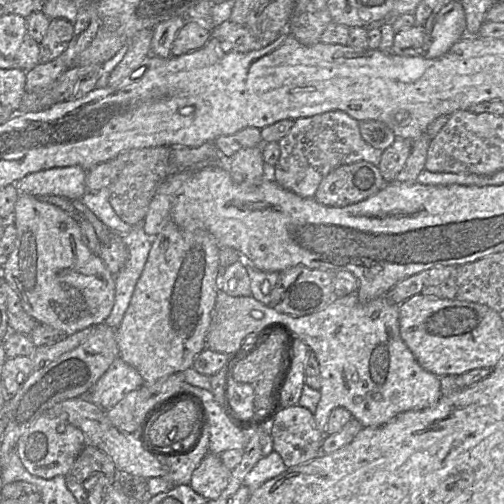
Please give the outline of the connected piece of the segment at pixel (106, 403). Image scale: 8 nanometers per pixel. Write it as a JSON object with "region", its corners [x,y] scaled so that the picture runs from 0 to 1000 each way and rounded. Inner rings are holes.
{"region":[[[232,708],[208,736],[208,740],[194,752],[188,764],[177,774],[171,786],[153,790],[173,790],[188,804],[214,815],[228,806],[246,786],[256,778],[276,770],[284,764],[284,752],[274,736]]]}

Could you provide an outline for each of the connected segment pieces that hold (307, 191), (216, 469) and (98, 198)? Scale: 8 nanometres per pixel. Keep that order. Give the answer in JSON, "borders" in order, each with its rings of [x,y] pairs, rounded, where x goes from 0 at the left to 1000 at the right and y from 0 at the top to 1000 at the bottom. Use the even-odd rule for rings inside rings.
{"borders":[[[[655,220],[585,238],[573,264],[552,288],[556,312],[536,337],[536,349],[558,371],[605,393],[625,389],[637,357],[661,335],[712,319],[750,329],[760,302],[726,284],[714,268],[712,242],[679,220]]],[[[413,899],[381,938],[375,964],[407,990],[425,992],[452,962],[456,942],[435,903]]],[[[202,373],[190,381],[173,379],[159,395],[222,462],[252,464],[262,448],[244,440],[216,403],[216,373]]]]}

